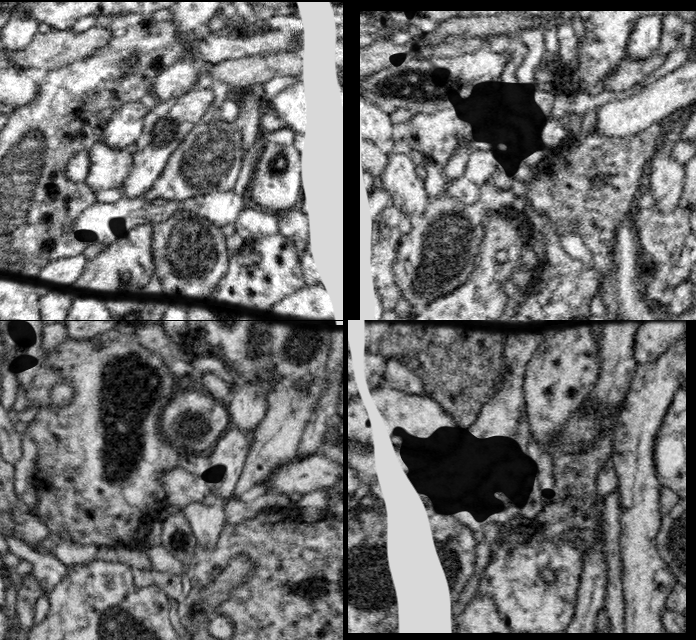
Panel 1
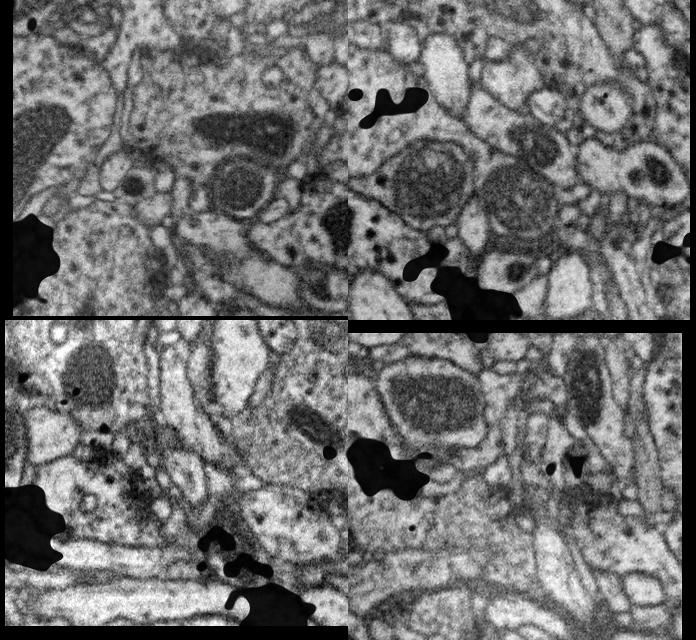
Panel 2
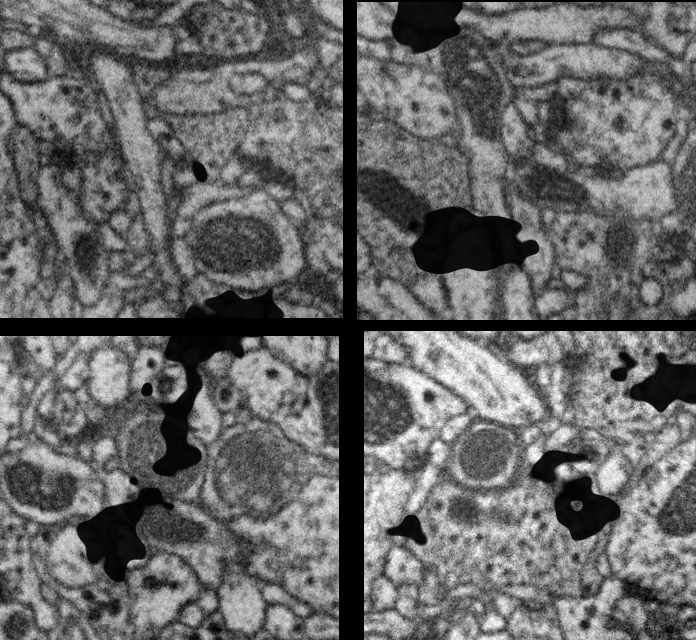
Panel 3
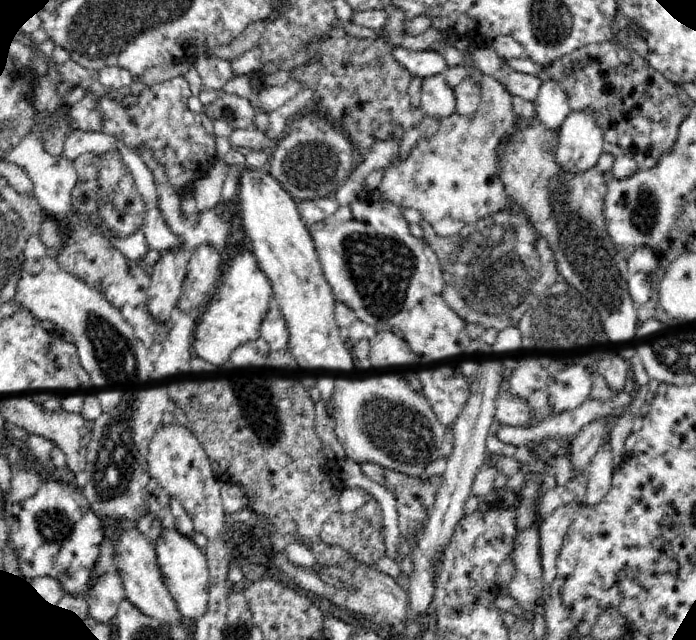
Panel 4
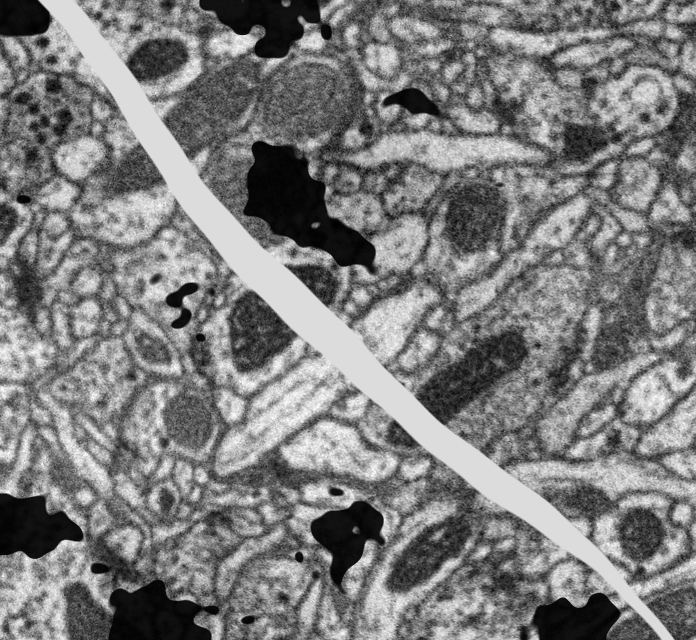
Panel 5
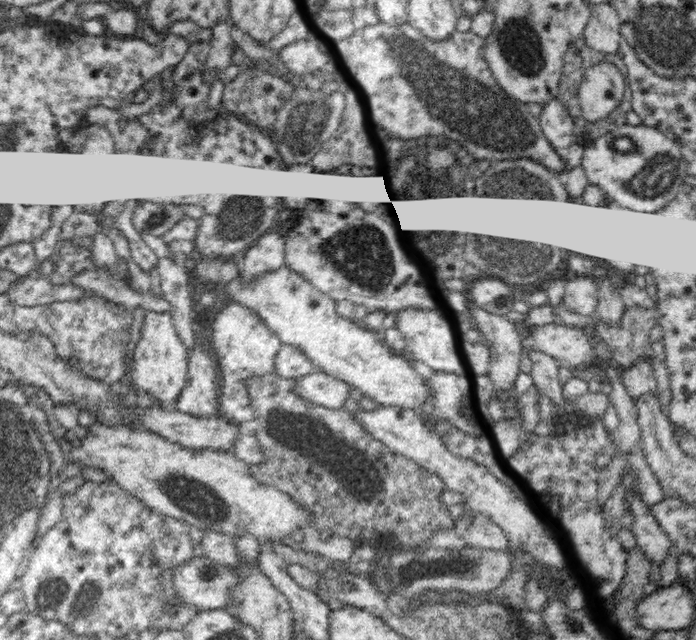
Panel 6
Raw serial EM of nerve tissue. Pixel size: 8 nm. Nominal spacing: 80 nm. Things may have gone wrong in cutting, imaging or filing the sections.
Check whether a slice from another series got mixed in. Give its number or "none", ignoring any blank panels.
none

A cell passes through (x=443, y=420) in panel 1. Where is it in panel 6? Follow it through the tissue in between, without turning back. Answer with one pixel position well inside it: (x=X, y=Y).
(x=248, y=351)

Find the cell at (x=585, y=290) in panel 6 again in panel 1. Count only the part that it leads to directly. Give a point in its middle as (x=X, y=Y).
(x=299, y=103)

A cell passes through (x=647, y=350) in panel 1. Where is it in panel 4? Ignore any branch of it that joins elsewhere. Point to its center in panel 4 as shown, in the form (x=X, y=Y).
(x=184, y=568)

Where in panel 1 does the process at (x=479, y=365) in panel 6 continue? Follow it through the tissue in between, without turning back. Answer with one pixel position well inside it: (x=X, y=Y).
(x=377, y=265)

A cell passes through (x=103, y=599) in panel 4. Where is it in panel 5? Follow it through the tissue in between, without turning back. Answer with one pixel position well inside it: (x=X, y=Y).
(x=687, y=463)

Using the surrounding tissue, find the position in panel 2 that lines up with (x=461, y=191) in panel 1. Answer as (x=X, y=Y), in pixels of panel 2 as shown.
(x=489, y=410)

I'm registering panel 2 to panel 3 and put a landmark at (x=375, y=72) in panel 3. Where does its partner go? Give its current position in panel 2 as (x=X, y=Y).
(x=331, y=555)

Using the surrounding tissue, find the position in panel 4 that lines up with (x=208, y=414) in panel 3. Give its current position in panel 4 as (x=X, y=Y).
(x=503, y=343)

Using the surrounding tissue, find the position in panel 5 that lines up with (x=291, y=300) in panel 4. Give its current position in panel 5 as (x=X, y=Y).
(x=313, y=403)

